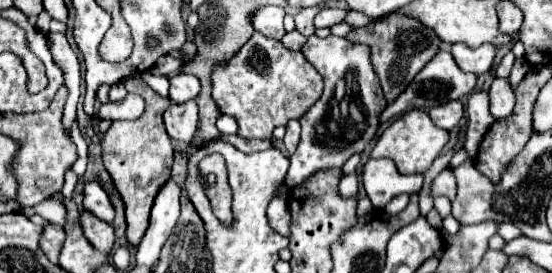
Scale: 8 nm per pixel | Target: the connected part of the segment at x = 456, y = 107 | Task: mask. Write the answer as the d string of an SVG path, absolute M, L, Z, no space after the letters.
M449 101L445 105L439 105L439 107L433 107L429 111L433 123L445 131L451 131L453 127L459 125L461 117L463 117L463 105L459 101Z

